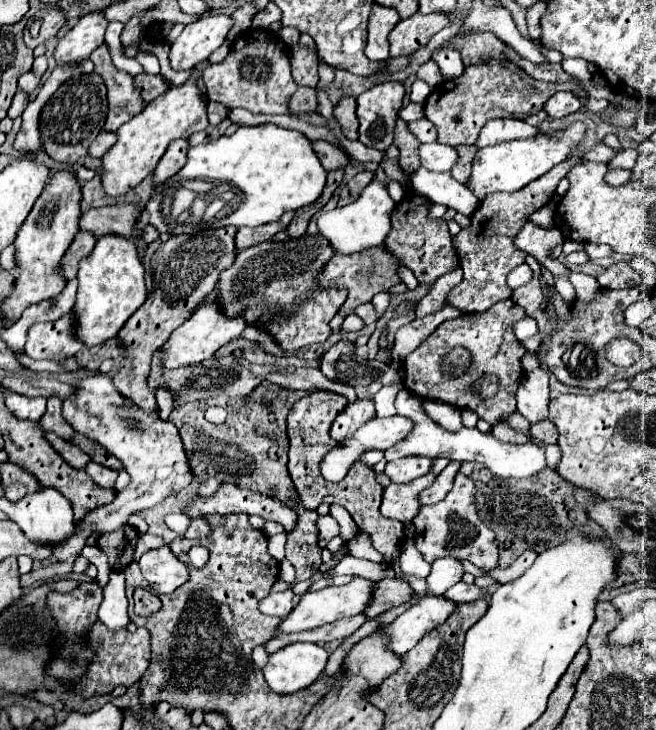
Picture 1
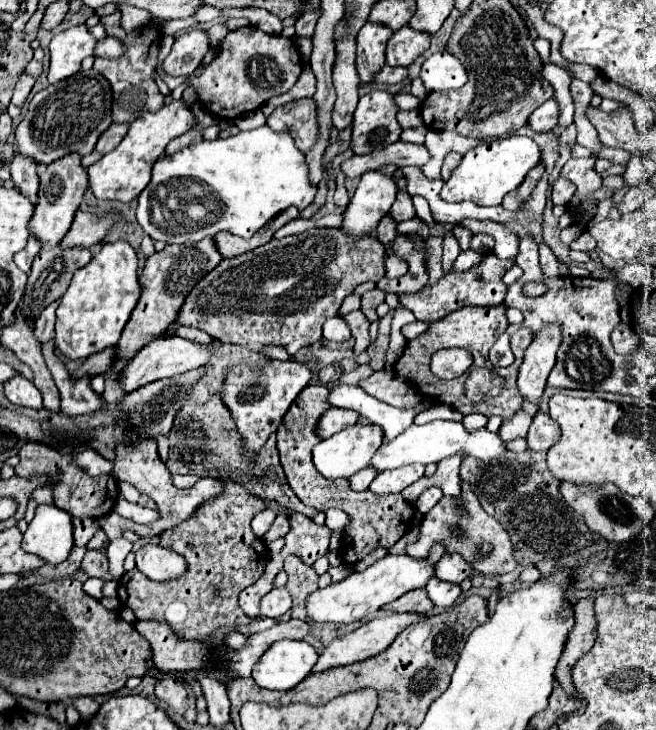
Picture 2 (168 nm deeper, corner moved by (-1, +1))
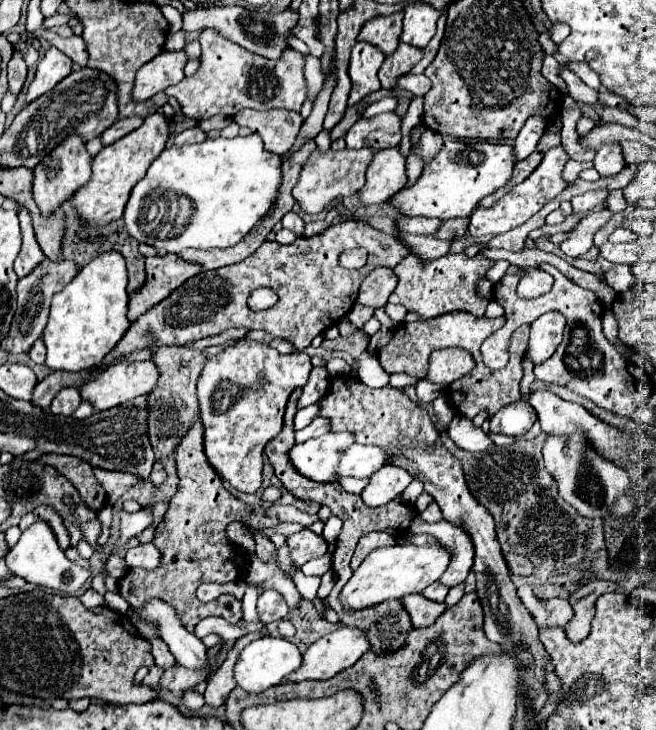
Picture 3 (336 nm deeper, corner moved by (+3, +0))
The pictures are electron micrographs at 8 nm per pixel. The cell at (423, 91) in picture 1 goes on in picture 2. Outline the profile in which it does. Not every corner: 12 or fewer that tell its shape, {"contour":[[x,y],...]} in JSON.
{"contour":[[412,93],[394,95],[398,109],[416,109],[420,99]]}

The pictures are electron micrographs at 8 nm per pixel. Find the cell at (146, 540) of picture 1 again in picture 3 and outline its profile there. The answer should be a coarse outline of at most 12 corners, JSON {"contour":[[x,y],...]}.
{"contour":[[110,554],[106,570],[122,578],[128,566],[120,554]]}

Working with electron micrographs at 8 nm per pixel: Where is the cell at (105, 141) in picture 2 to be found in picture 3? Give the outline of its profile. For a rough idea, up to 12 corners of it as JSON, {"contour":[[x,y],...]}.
{"contour":[[120,118],[100,136],[102,146],[114,144],[142,124],[142,118]]}

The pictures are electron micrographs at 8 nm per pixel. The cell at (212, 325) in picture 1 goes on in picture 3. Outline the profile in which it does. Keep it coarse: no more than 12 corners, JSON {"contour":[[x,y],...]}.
{"contour":[[152,360],[116,362],[80,388],[108,410],[158,384]]}

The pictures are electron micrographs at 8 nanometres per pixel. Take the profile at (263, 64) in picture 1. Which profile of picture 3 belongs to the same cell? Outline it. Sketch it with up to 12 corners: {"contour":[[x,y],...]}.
{"contour":[[202,30],[200,68],[166,90],[196,122],[298,112],[304,56],[270,60]]}

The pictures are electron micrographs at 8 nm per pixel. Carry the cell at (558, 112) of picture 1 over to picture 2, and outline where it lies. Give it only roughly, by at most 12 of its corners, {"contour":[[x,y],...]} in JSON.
{"contour":[[550,99],[534,109],[528,125],[536,133],[558,125],[558,103]]}

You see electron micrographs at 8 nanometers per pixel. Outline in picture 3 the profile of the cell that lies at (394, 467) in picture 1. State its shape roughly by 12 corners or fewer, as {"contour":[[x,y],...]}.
{"contour":[[400,466],[378,470],[362,492],[376,508],[394,500],[412,482]]}

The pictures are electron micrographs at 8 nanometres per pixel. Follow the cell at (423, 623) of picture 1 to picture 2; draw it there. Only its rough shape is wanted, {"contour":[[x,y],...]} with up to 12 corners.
{"contour":[[418,613],[374,617],[328,643],[316,669],[376,657],[396,635],[420,621]]}

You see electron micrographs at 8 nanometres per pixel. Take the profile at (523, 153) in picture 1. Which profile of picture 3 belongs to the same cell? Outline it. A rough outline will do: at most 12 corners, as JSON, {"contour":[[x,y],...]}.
{"contour":[[446,140],[390,202],[406,216],[468,218],[510,182],[510,144]]}

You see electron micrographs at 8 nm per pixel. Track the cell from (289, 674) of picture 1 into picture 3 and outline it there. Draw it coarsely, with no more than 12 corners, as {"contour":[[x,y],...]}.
{"contour":[[264,636],[236,662],[246,692],[280,686],[302,666],[286,638]]}

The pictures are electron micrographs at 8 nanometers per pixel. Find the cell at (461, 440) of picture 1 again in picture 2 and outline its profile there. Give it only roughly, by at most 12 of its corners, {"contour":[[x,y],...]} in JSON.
{"contour":[[462,423],[410,425],[370,459],[376,473],[462,451],[496,461],[504,441]]}

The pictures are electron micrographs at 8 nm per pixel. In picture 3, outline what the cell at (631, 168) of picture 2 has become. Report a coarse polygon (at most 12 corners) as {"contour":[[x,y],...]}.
{"contour":[[612,190],[606,202],[612,212],[626,208],[622,190]]}

